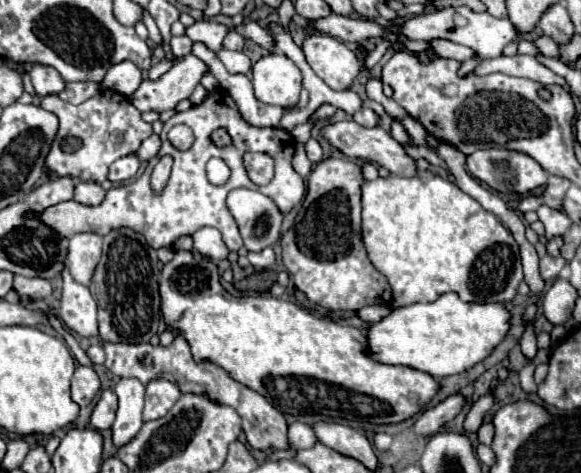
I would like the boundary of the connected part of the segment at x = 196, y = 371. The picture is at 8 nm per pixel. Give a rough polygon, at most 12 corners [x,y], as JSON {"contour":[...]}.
{"contour":[[108,343],[106,367],[234,407],[254,449],[288,449],[286,419],[214,363],[170,347]]}

